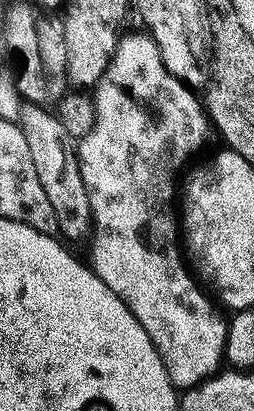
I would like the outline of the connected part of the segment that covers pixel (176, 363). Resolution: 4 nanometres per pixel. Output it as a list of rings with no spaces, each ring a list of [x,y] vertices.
[[[142,32],[142,34],[132,34],[129,33],[127,36],[121,37],[120,40],[120,47],[118,48],[118,52],[114,56],[114,60],[110,64],[110,68],[106,72],[106,76],[103,78],[103,80],[100,82],[99,86],[95,87],[94,90],[94,99],[96,104],[96,112],[97,112],[97,120],[94,124],[93,130],[90,132],[89,135],[87,135],[84,138],[81,138],[78,142],[78,147],[80,147],[80,154],[78,153],[78,161],[80,164],[80,175],[82,176],[82,180],[84,181],[84,184],[86,186],[86,192],[89,196],[89,202],[90,202],[90,208],[92,209],[92,224],[94,227],[94,237],[91,239],[92,242],[92,259],[90,259],[90,265],[92,268],[92,271],[96,273],[104,281],[106,284],[106,288],[110,288],[110,292],[114,292],[114,296],[118,296],[122,301],[126,304],[126,308],[130,308],[130,312],[134,312],[134,316],[138,320],[138,324],[142,324],[142,328],[146,328],[146,332],[150,336],[150,340],[154,344],[154,348],[158,352],[158,356],[162,356],[162,364],[166,364],[166,372],[170,376],[170,380],[174,383],[176,386],[177,391],[183,392],[186,390],[192,390],[197,386],[198,384],[202,384],[207,380],[208,378],[212,377],[213,374],[217,373],[225,365],[226,362],[226,330],[225,327],[222,325],[216,326],[220,322],[220,318],[218,315],[216,315],[216,310],[212,306],[207,306],[204,302],[196,302],[193,304],[193,306],[188,306],[188,270],[189,267],[186,265],[186,258],[185,255],[182,253],[182,230],[181,227],[178,225],[178,218],[176,215],[176,218],[172,214],[164,214],[164,209],[167,208],[168,205],[171,204],[172,201],[177,201],[178,198],[178,182],[176,186],[176,177],[180,174],[180,169],[183,168],[184,165],[187,164],[188,161],[191,160],[192,157],[195,156],[196,153],[199,152],[200,149],[203,148],[204,145],[208,142],[208,133],[213,133],[214,127],[209,119],[208,112],[205,106],[205,103],[202,101],[201,95],[200,98],[195,89],[193,87],[188,86],[185,82],[179,82],[177,78],[173,74],[171,74],[170,71],[168,71],[168,68],[166,64],[164,63],[164,56],[162,52],[160,51],[160,48],[158,44],[156,43],[155,39],[153,39],[151,36],[149,36],[147,33]]]

